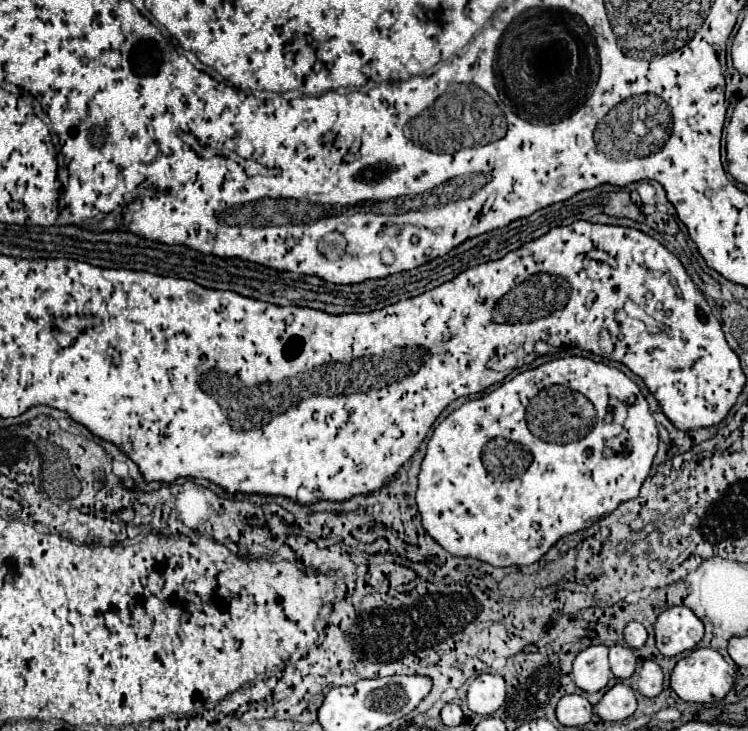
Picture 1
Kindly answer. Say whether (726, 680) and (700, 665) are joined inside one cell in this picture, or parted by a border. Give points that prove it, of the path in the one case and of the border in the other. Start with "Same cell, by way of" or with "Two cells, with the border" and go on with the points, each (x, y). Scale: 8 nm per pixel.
Same cell, by way of (712, 678)

